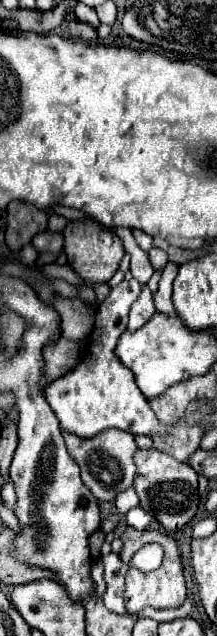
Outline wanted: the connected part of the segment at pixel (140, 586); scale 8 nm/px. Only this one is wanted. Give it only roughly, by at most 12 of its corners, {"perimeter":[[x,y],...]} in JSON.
{"perimeter":[[160,530],[122,534],[120,558],[146,544],[164,548],[160,568],[126,574],[126,610],[178,608],[186,600],[180,548]]}

